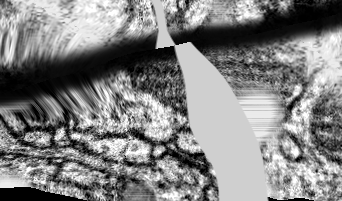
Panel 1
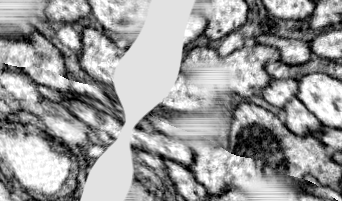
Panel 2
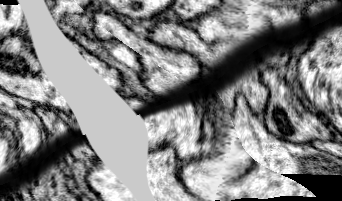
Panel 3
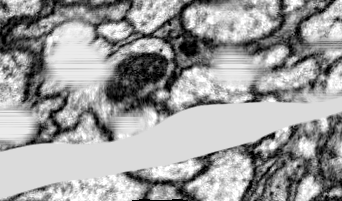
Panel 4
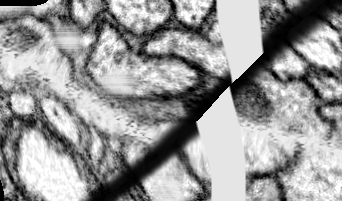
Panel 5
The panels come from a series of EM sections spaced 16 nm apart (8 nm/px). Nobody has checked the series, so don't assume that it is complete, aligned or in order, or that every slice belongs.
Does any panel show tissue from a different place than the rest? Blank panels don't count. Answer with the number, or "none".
1

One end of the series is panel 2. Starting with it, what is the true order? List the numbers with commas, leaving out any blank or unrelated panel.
2, 3, 4, 5

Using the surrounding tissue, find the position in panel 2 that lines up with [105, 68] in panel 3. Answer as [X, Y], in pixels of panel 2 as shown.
[50, 51]

